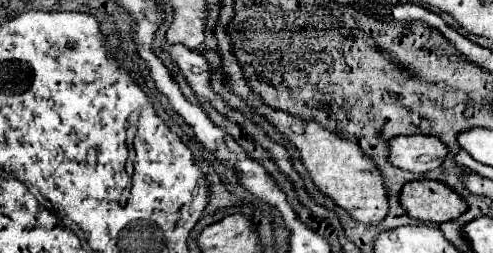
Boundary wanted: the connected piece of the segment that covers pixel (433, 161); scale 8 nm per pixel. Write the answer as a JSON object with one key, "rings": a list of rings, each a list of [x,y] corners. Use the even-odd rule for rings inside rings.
{"rings":[[[395,136],[387,144],[389,148],[389,162],[395,168],[407,170],[407,172],[429,172],[441,166],[443,158],[447,156],[445,146],[435,138],[435,136]]]}

